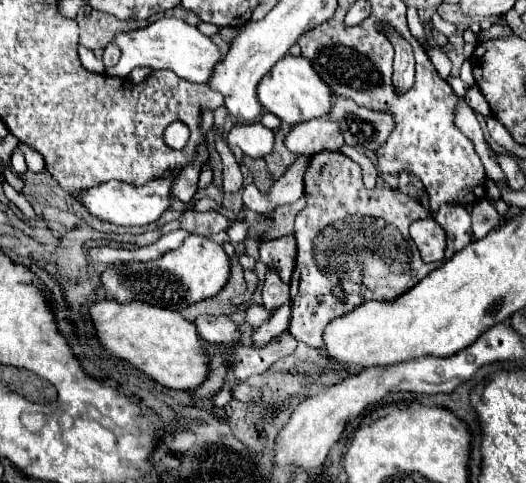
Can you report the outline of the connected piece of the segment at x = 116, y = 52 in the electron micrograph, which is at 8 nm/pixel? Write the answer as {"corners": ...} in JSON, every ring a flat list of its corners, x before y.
{"corners":[[108,45,108,47,104,49,104,57,102,57,104,65,106,65,106,67,112,67,112,65,118,63,118,59,120,59,120,49,118,49,118,45]]}

